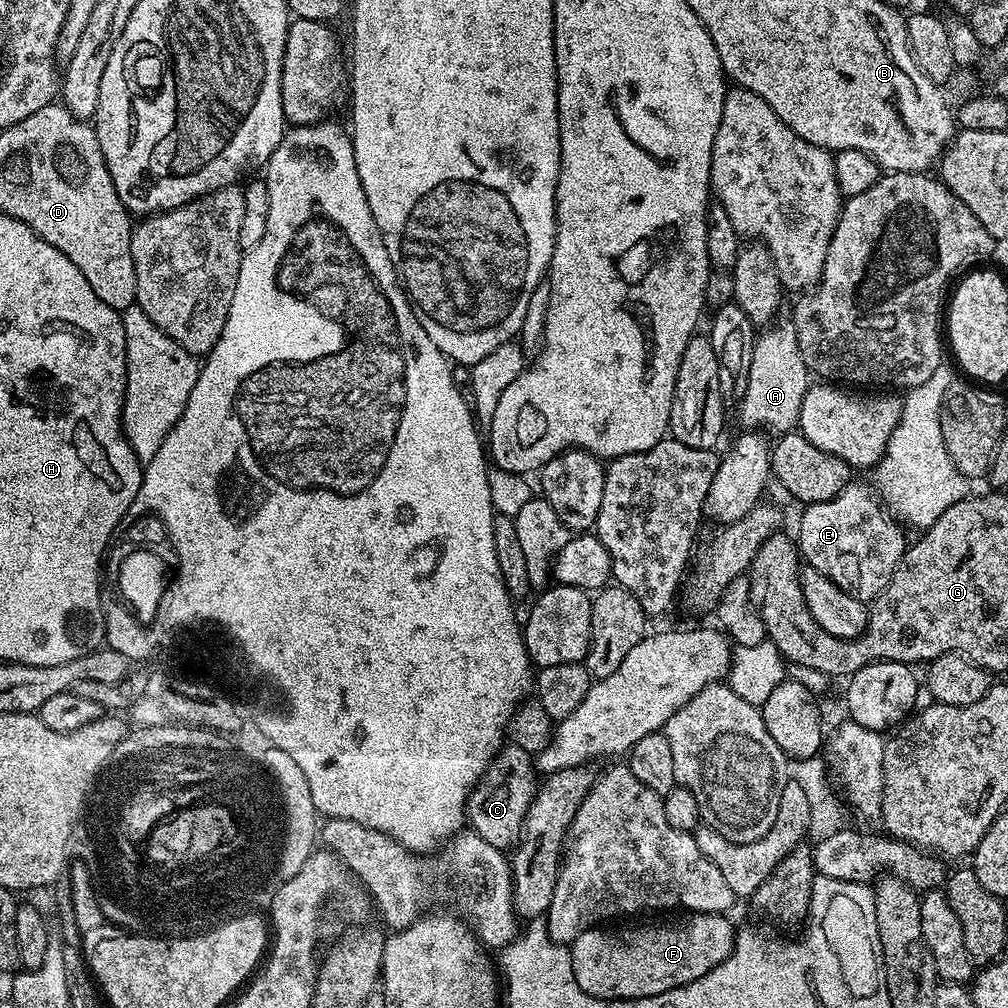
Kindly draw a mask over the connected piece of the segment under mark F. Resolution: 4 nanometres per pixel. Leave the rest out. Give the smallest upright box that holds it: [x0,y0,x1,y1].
[570,912,734,1000]

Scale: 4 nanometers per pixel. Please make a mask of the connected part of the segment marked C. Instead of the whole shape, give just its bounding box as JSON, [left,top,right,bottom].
[466,746,538,850]

